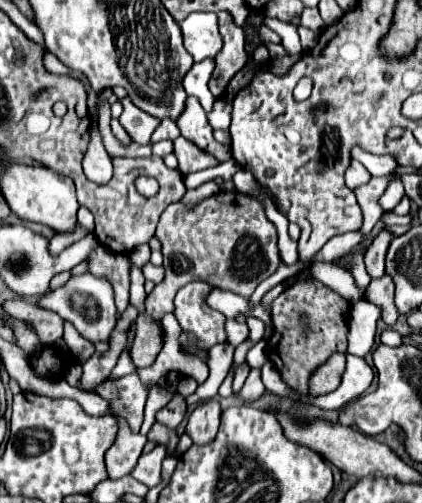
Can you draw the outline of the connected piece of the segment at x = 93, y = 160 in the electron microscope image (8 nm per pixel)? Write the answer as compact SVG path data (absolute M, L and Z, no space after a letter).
M91 127L90 133L91 143L89 143L89 149L83 159L83 171L85 171L87 179L91 179L95 183L107 183L113 173L111 171L111 157L107 155L107 151L103 147L98 128Z

